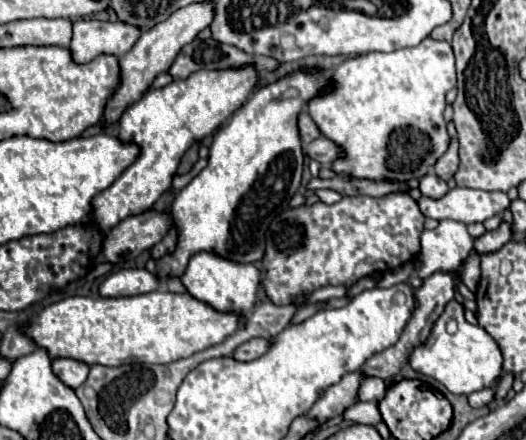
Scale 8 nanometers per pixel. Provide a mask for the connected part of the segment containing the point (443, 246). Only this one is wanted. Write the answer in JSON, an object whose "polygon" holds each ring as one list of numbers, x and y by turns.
{"polygon":[[440,220,438,228,424,230,420,236,422,250,420,260,422,268,418,270,420,278,428,278,440,270,454,270,462,260,472,252,472,236,466,230,466,224,454,220]]}

